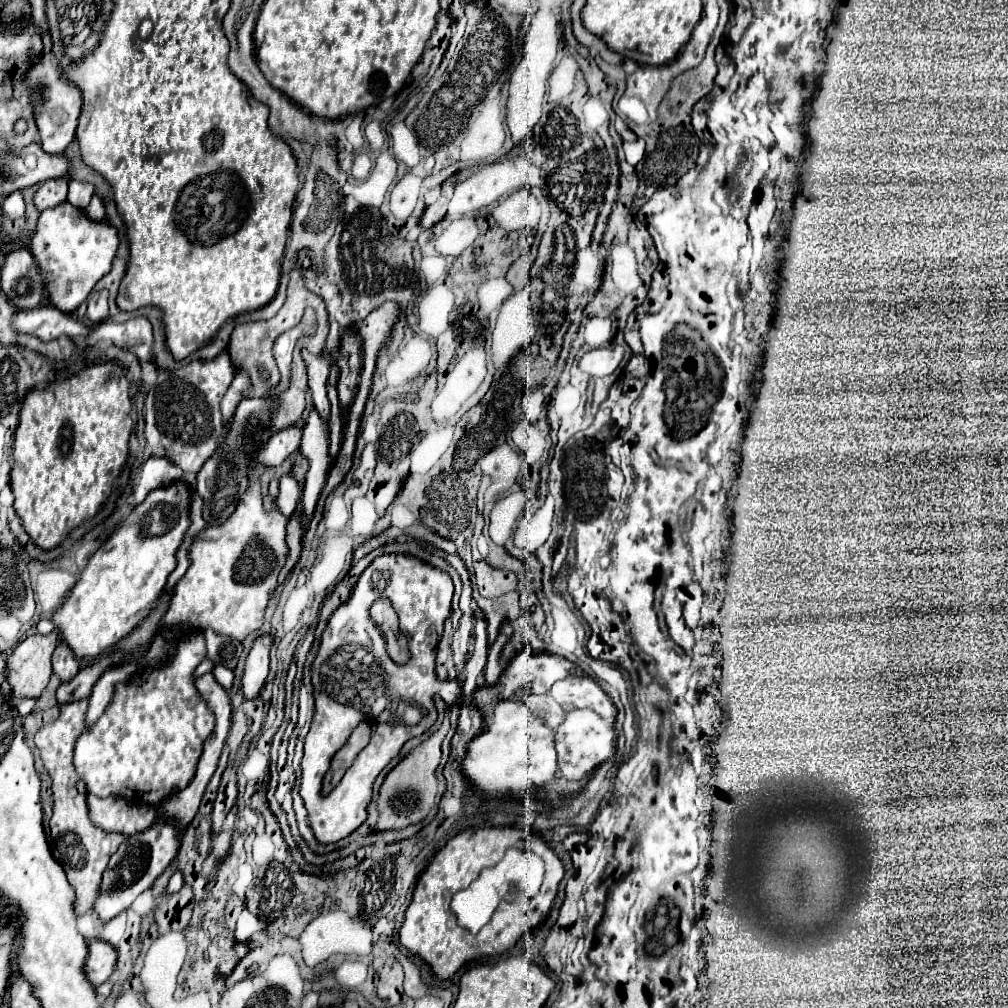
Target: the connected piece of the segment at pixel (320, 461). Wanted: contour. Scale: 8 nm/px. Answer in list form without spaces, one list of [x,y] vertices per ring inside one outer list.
[[[308,415],[306,425],[302,429],[302,443],[300,453],[308,455],[309,471],[306,475],[302,491],[301,503],[304,515],[312,515],[326,482],[326,475],[330,469],[330,455],[328,455],[328,427],[316,415]]]

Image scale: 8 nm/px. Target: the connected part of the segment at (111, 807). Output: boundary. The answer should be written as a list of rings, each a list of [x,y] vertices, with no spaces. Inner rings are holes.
[[[88,793],[90,819],[96,827],[112,833],[122,833],[126,837],[148,829],[156,821],[154,807],[136,805],[120,797],[98,797]]]

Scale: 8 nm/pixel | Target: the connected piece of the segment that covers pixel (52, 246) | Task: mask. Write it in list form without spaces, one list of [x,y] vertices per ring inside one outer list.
[[[60,203],[60,207],[42,211],[36,235],[30,245],[30,253],[42,271],[44,287],[48,291],[48,303],[62,313],[74,313],[78,305],[90,295],[94,285],[110,271],[112,259],[118,249],[118,233],[112,225],[102,221],[92,221],[88,215],[70,205]]]

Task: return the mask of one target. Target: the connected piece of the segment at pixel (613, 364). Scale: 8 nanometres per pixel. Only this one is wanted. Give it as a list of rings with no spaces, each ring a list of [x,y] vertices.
[[[620,345],[592,349],[584,353],[584,357],[580,359],[580,369],[594,377],[606,377],[620,365],[622,355],[624,355],[624,349]]]

